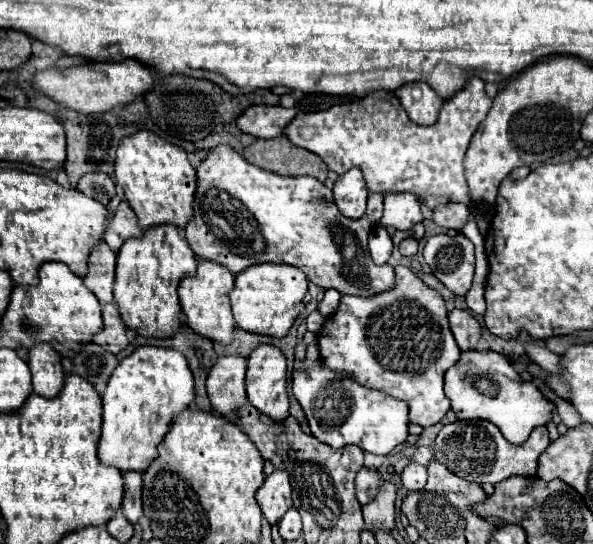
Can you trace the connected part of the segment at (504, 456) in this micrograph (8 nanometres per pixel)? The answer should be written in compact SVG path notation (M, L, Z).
M458 420L454 424L446 424L440 434L436 436L434 444L434 456L456 476L462 476L464 480L478 482L478 484L496 484L500 480L506 480L512 474L520 476L534 476L536 474L536 464L538 456L548 448L550 438L546 426L534 428L532 434L524 444L510 444L498 426L492 422L482 422L482 420Z

